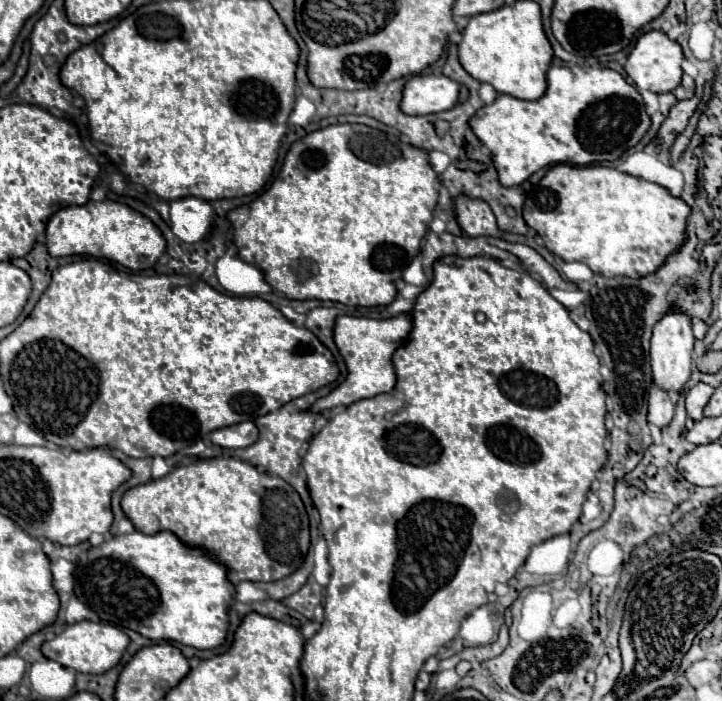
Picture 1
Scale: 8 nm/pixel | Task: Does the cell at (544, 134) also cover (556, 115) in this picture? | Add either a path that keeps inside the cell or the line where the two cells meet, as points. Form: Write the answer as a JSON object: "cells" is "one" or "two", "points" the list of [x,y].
{"cells":"one","points":[[555,126]]}

